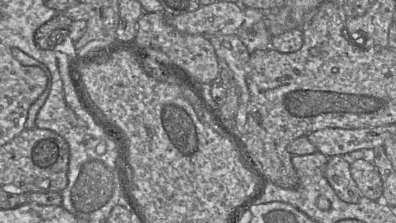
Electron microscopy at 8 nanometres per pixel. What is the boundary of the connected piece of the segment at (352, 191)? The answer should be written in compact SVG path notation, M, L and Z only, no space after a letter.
M342 156L329 157L324 175L336 195L346 203L357 203L362 195L350 173L350 164Z

